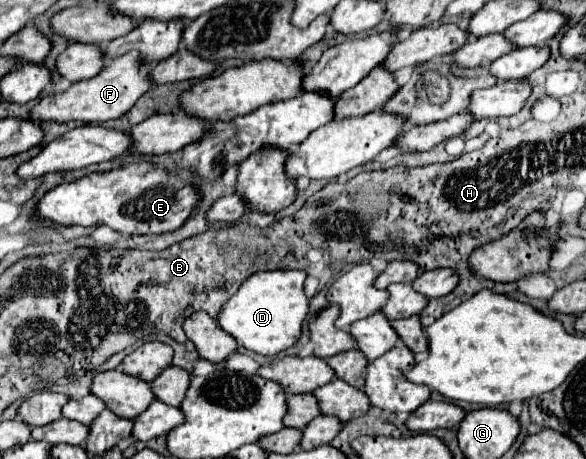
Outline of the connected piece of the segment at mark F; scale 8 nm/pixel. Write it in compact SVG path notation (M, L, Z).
M126 53L124 57L116 57L116 61L108 61L106 67L92 79L76 81L66 91L50 97L42 97L42 101L32 109L34 121L82 121L82 123L104 123L110 119L122 117L148 89L152 89L152 79L148 71L142 73L140 65L136 65L136 53Z

